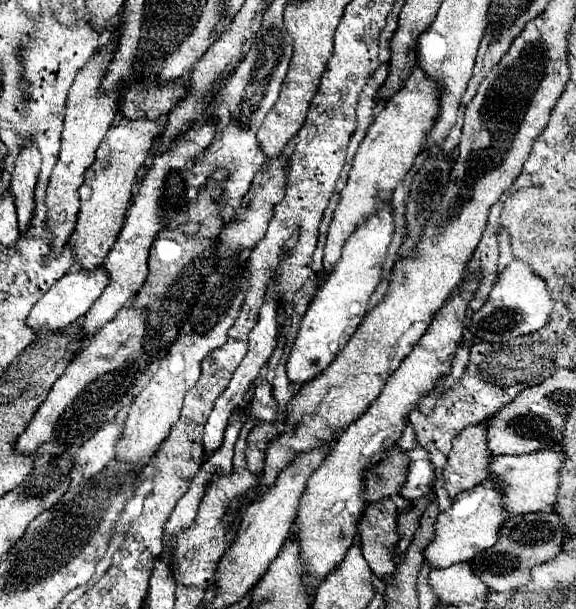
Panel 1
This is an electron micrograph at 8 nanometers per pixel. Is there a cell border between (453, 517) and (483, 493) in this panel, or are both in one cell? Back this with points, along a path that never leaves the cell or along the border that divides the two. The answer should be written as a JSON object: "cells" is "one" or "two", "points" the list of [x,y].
{"cells":"one","points":[[468,507]]}

